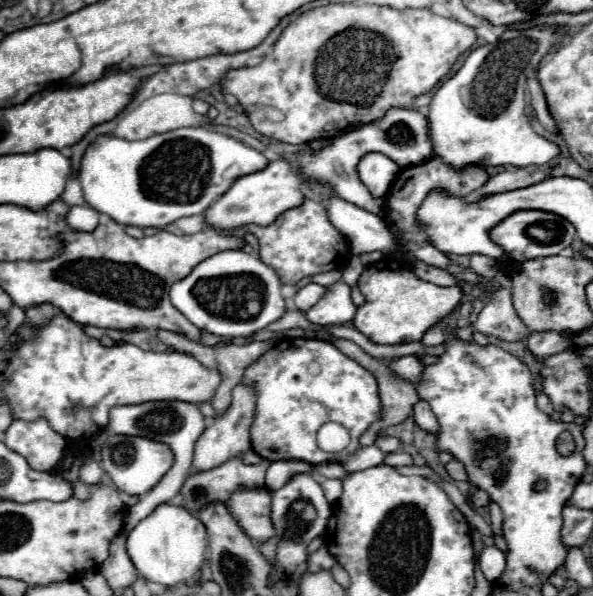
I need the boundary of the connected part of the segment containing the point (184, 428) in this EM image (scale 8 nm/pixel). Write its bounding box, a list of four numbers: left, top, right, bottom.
[108,401,204,523]

